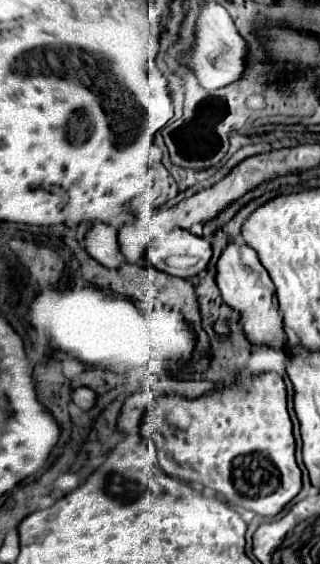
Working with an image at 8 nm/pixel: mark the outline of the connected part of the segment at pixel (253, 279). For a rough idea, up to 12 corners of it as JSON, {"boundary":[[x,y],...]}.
{"boundary":[[227,244],[215,282],[253,344],[285,350],[275,286],[257,252]]}

